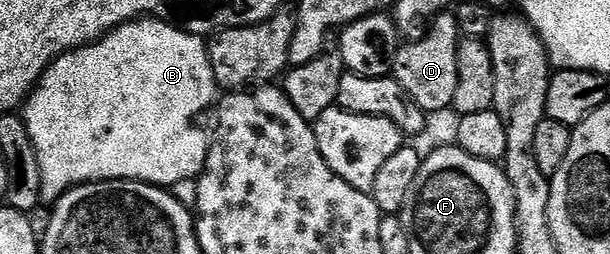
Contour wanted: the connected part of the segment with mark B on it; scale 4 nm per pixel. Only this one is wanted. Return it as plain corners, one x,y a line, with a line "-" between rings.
144,16
133,22
126,22
124,26
118,26
98,42
90,42
87,46
78,46
75,50
68,50
60,58
48,66
47,71
39,77
38,84
34,90
27,95
21,106
21,117
27,125
29,136
33,140
33,148
37,152
37,160
41,168
41,192
40,199
44,203
54,204
66,190
72,190
75,186
83,186
86,182
113,182
122,180
124,182
147,182
150,186
161,186
170,188
177,184
177,180
198,179
203,171
203,165
207,159
207,148
209,145
208,131
194,126
191,121
206,108
214,103
217,98
217,87
213,68
207,51
208,43
200,35
190,34
187,30
181,30
178,26
165,22
154,16

